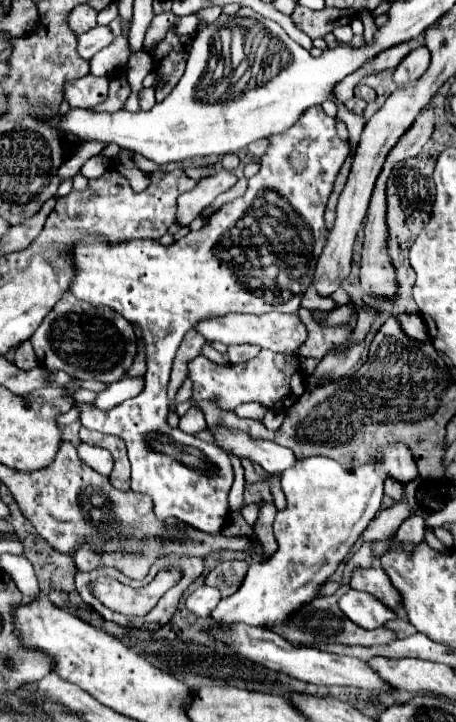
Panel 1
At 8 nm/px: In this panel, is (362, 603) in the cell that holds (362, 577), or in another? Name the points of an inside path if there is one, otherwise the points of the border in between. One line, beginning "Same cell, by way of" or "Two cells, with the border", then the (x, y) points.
Two cells, with the border (352, 589), (363, 591), (367, 594), (372, 594), (372, 597), (377, 598), (377, 600), (379, 600), (379, 602), (382, 602), (388, 609), (399, 612)

